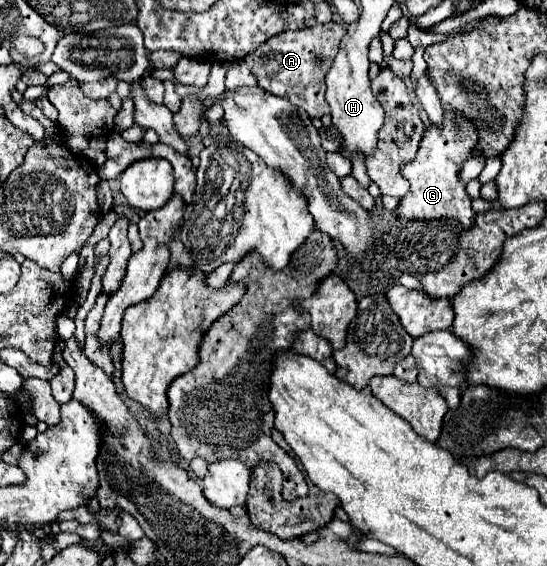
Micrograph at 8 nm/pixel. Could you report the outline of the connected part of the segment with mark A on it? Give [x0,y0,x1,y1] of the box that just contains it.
[243,21,345,119]

